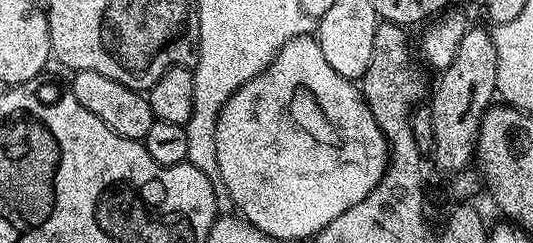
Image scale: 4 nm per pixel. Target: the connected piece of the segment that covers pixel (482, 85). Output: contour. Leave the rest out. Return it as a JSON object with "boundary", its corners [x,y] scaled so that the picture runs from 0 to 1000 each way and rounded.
{"boundary":[[[882,103],[869,165],[861,165],[854,247],[846,247],[846,263],[839,263],[826,292],[822,321],[827,325],[814,370],[811,358],[809,399],[801,420],[812,547],[809,646],[837,724],[874,695],[889,663],[902,494],[932,387],[931,276],[932,235],[923,136],[902,107]]]}

